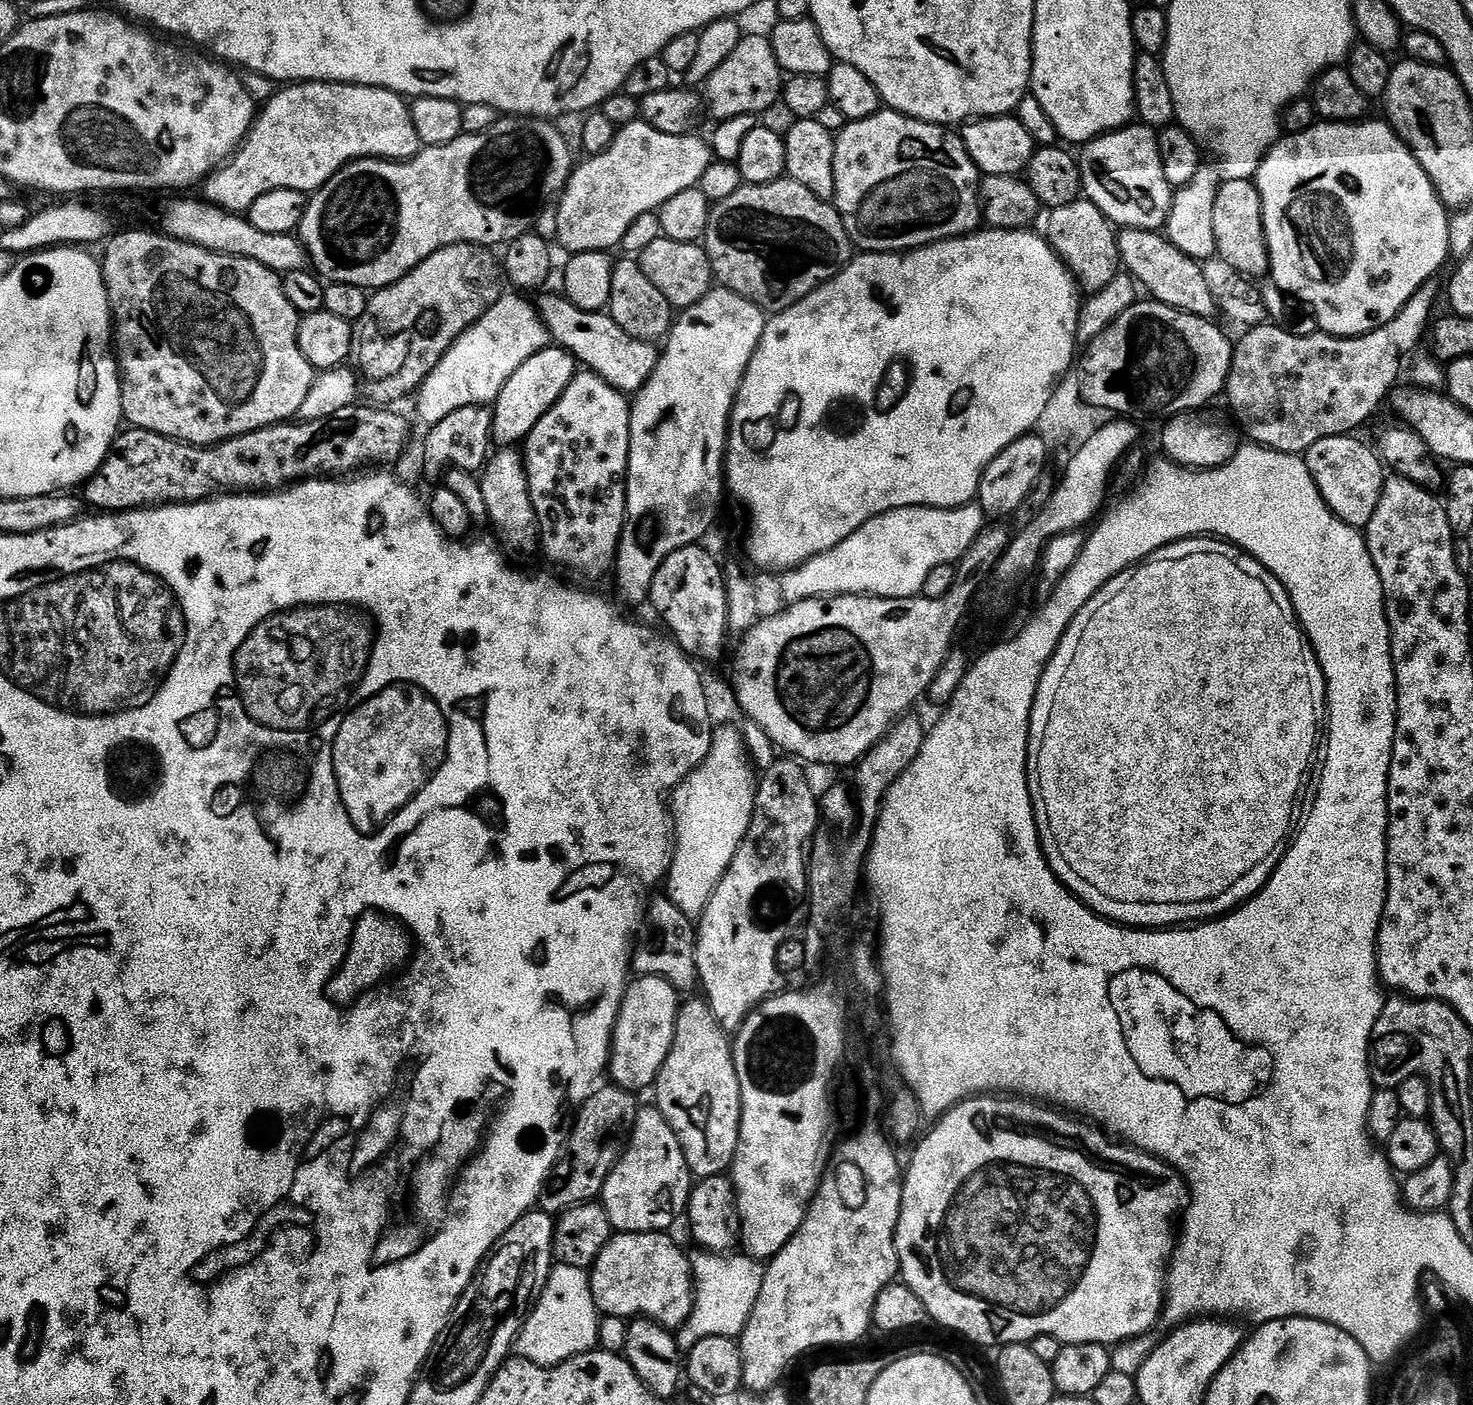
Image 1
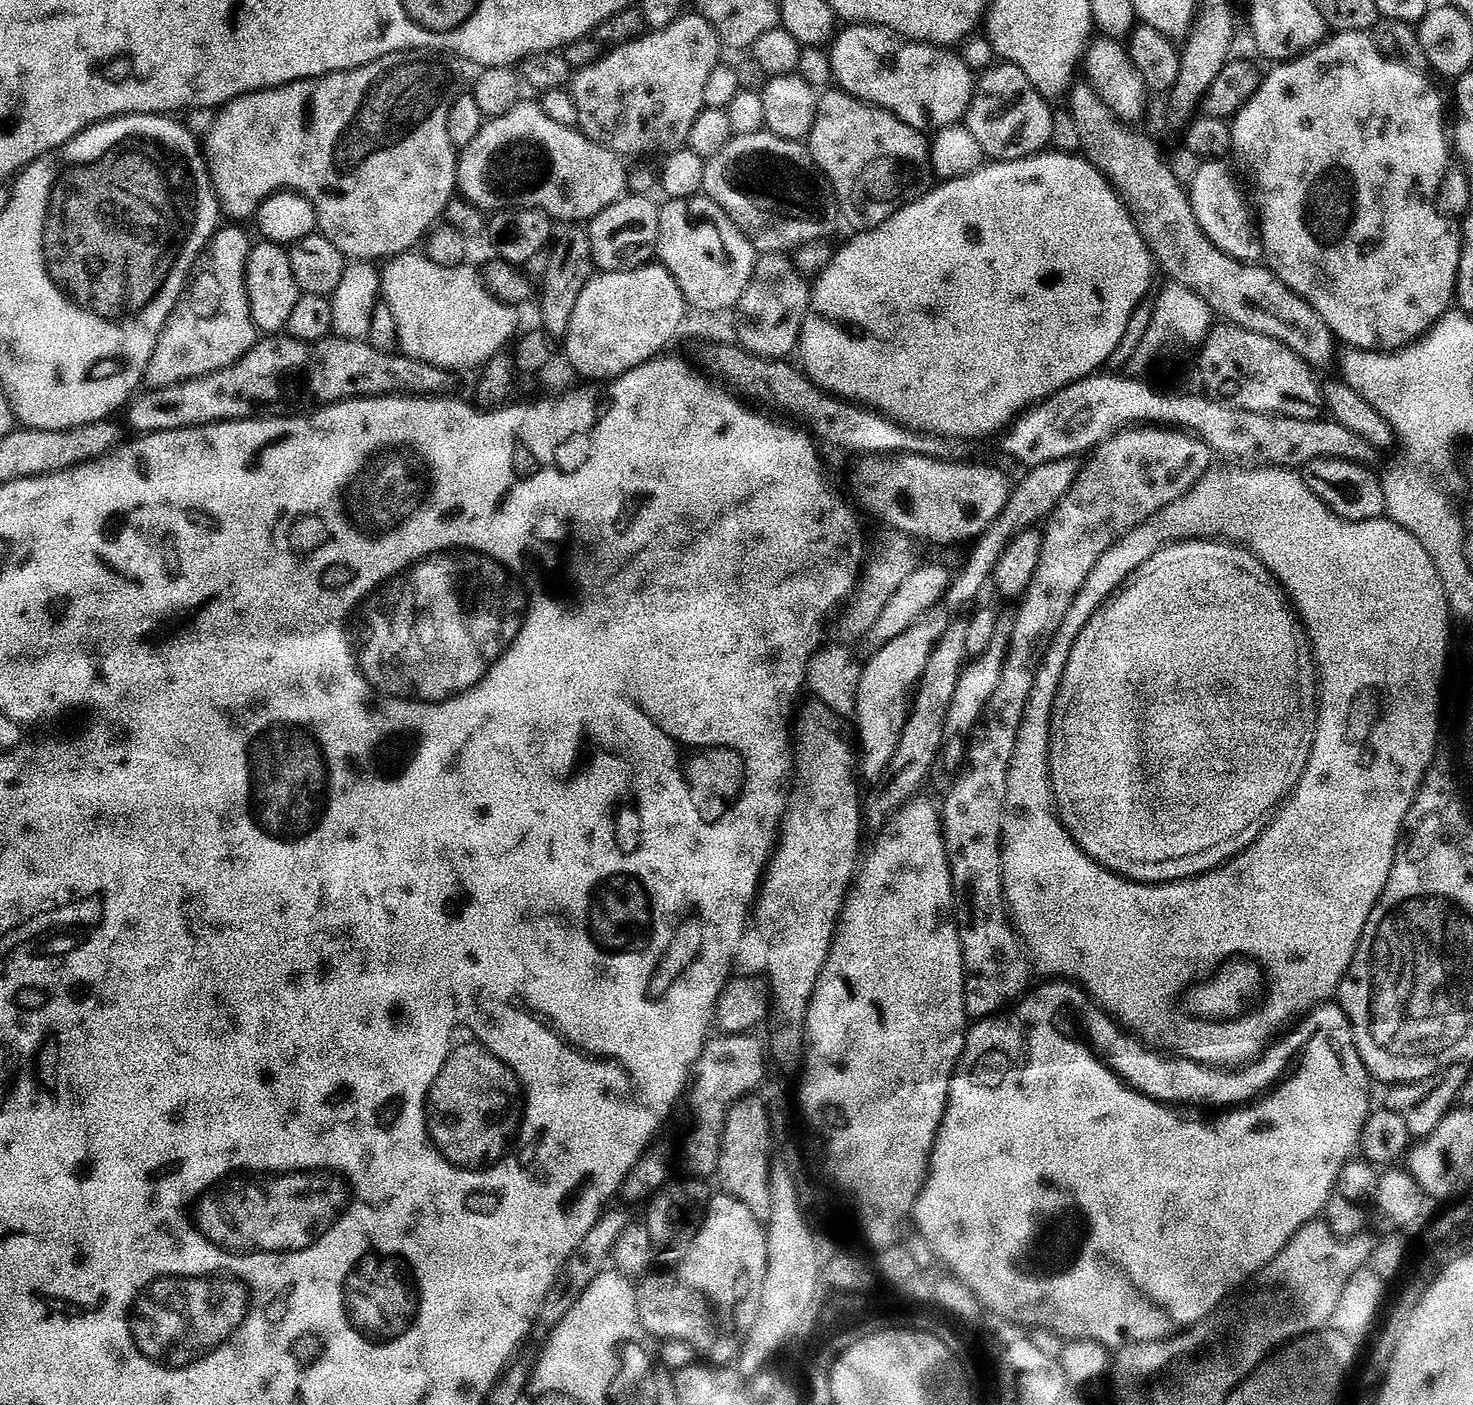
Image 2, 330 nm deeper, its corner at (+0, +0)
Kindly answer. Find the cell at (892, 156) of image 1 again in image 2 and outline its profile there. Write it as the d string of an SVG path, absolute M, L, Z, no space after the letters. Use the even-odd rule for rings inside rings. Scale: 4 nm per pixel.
M828 90L819 97L816 105L816 117L814 118L814 126L812 133L808 135L806 141L807 147L810 149L816 167L820 169L820 175L824 177L825 181L830 185L831 195L836 195L836 200L840 203L840 208L844 211L844 216L850 223L856 227L856 230L867 230L869 228L877 228L882 222L886 222L894 215L897 210L903 208L906 203L904 197L904 168L908 172L916 172L919 168L927 169L930 164L930 140L926 135L923 136L916 128L911 128L908 124L903 124L901 117L895 112L888 112L884 108L875 107L863 100L855 100L853 96L849 96L843 90Z

